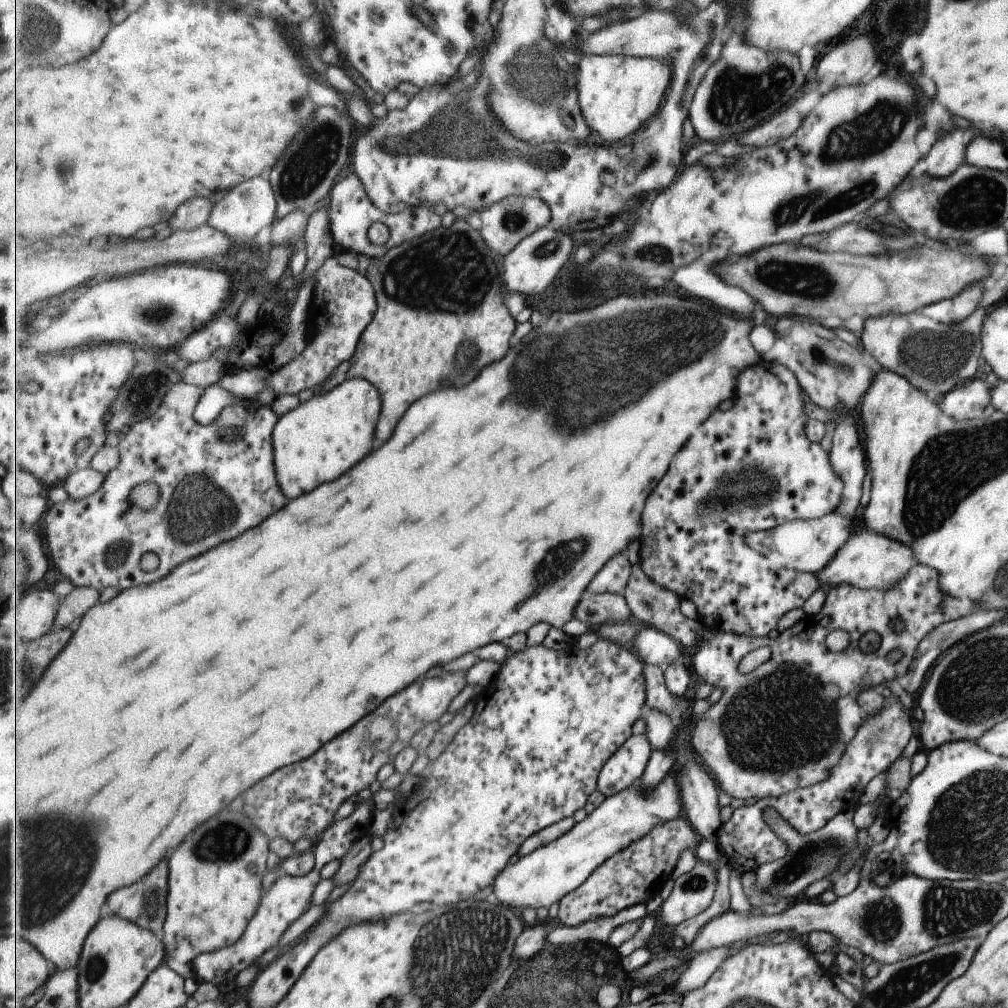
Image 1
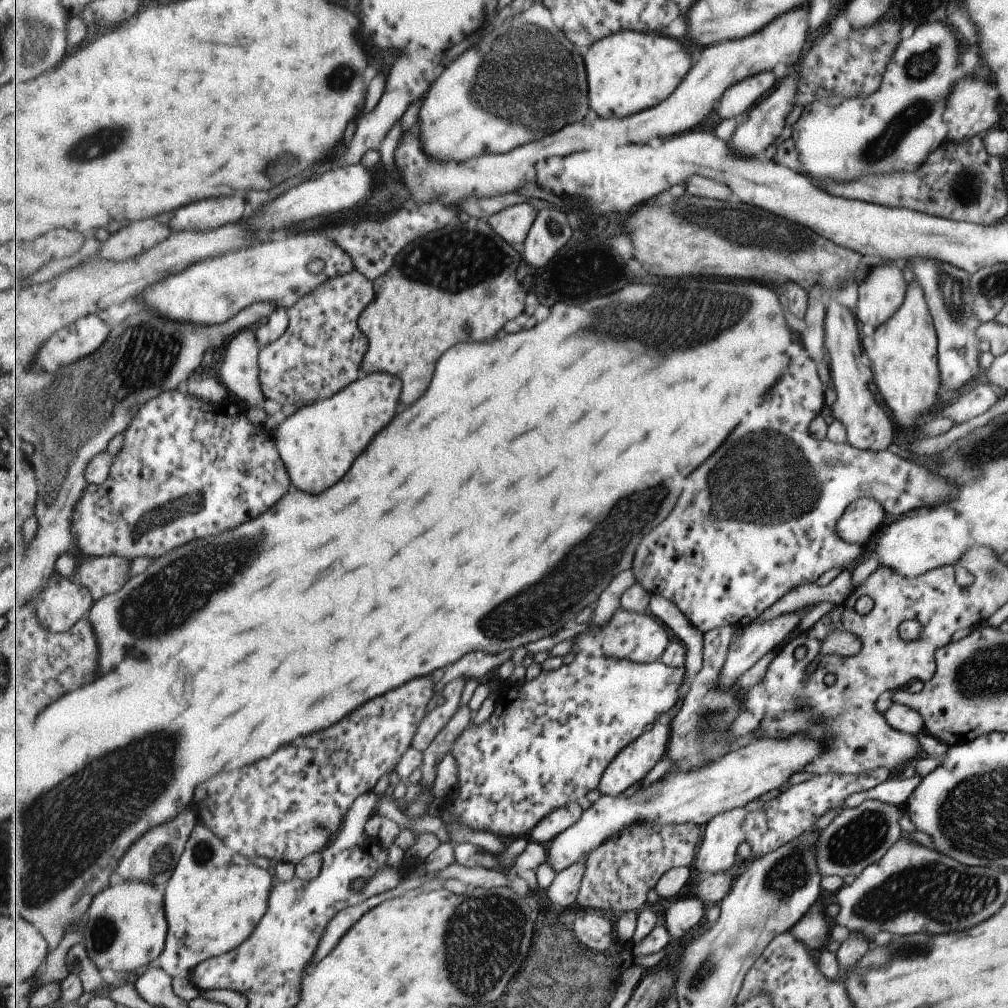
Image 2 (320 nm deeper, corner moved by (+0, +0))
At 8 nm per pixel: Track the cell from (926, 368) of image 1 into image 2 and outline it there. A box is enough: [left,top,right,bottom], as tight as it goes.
[855,264,906,328]

